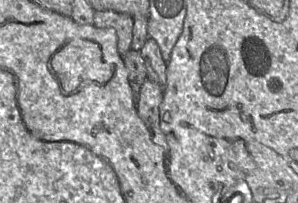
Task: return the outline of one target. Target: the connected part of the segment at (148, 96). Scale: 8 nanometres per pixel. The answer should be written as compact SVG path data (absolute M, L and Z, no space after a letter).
M147 78L136 96L136 108L152 140L164 150L168 158L169 146L160 128L160 105L162 100L163 88L158 83Z

